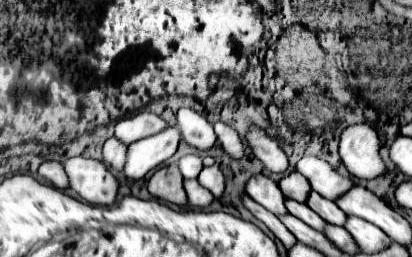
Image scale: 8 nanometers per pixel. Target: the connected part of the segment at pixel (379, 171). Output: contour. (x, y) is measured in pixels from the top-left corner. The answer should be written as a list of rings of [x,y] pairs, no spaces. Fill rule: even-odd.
[[[370,124],[348,126],[340,136],[340,158],[354,178],[386,176],[388,168],[380,156],[380,146],[382,142]]]

